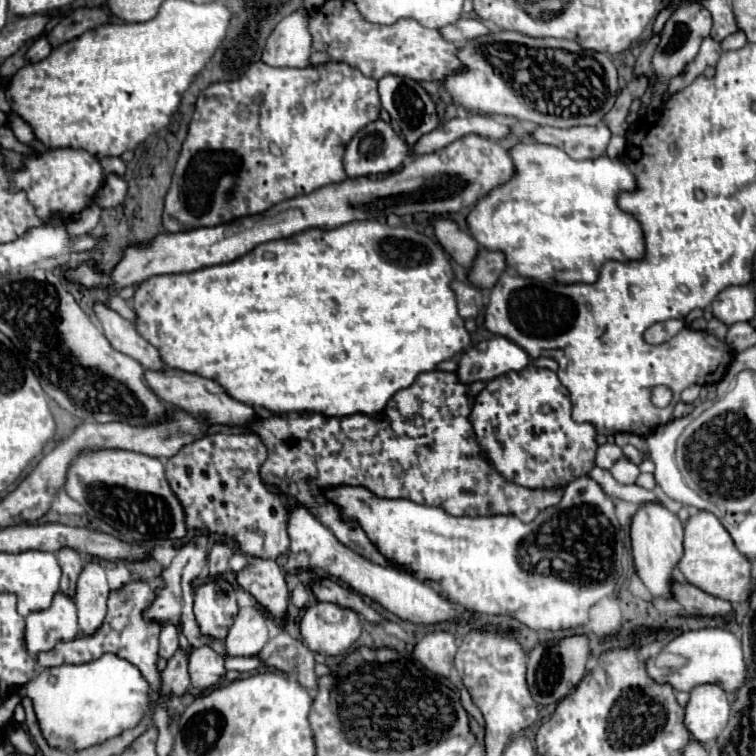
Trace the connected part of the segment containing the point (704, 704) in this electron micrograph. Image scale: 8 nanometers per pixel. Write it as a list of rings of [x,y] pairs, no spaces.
[[[702,684],[690,692],[686,706],[686,728],[700,742],[712,742],[730,716],[730,704],[726,692],[718,684]]]

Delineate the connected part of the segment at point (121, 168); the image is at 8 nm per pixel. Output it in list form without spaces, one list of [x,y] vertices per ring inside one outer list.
[[[106,157],[100,159],[100,164],[105,175],[120,174],[124,176],[126,172],[126,165],[120,157]]]

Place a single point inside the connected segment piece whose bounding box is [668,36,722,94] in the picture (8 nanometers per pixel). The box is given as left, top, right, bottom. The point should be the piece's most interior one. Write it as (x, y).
(710, 51)

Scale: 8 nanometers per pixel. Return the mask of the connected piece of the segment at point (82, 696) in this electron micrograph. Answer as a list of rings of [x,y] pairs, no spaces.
[[[104,654],[102,658],[90,664],[64,664],[58,668],[42,670],[32,682],[20,686],[18,694],[28,694],[32,698],[34,712],[38,716],[44,738],[50,746],[56,746],[60,750],[84,750],[88,746],[102,744],[108,738],[114,738],[124,730],[134,728],[150,712],[150,690],[146,678],[132,662],[126,662],[116,654]]]

